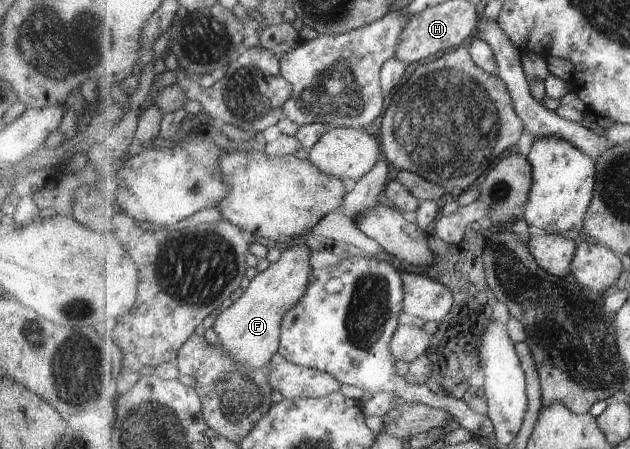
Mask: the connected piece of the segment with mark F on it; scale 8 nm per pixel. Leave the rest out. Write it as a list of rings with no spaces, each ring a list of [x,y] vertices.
[[[305,244],[284,246],[281,258],[254,277],[238,300],[227,304],[215,315],[214,331],[233,360],[247,364],[249,368],[263,368],[272,363],[280,348],[283,316],[299,304],[311,282],[312,254]]]

